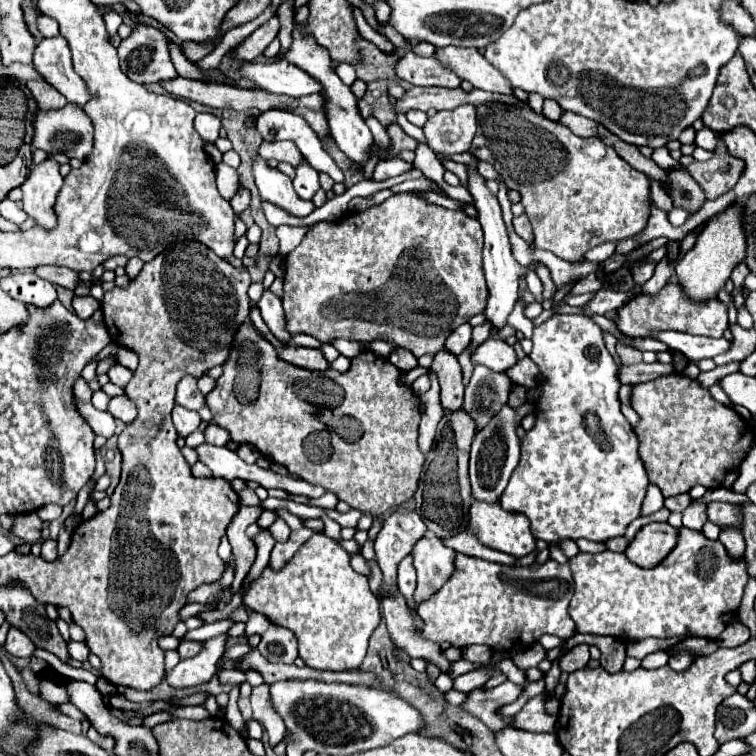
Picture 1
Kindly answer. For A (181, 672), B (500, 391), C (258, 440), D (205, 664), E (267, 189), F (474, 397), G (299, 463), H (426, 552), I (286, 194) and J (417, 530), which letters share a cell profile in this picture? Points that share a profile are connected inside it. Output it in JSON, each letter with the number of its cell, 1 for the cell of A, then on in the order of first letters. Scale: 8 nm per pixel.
{"A":1,"B":2,"C":3,"D":1,"E":4,"F":2,"G":3,"H":5,"I":4,"J":6}

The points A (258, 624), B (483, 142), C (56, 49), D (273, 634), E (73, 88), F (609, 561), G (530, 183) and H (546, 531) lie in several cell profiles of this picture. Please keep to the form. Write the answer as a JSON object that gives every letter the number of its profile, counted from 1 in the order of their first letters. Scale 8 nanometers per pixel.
{"A":1,"B":2,"C":3,"D":4,"E":3,"F":5,"G":2,"H":6}

